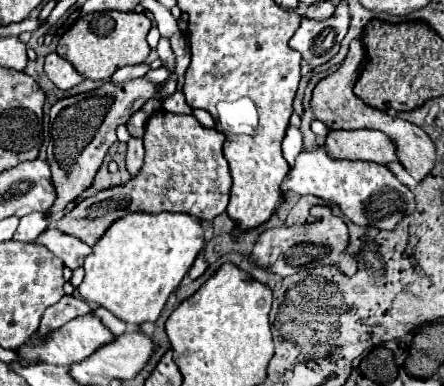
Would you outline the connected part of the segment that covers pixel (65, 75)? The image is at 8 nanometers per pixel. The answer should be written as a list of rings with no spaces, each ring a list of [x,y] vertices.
[[[58,53],[46,55],[44,71],[50,77],[50,81],[60,89],[70,89],[70,87],[78,85],[80,81],[84,81],[84,77],[66,59],[62,59]]]

